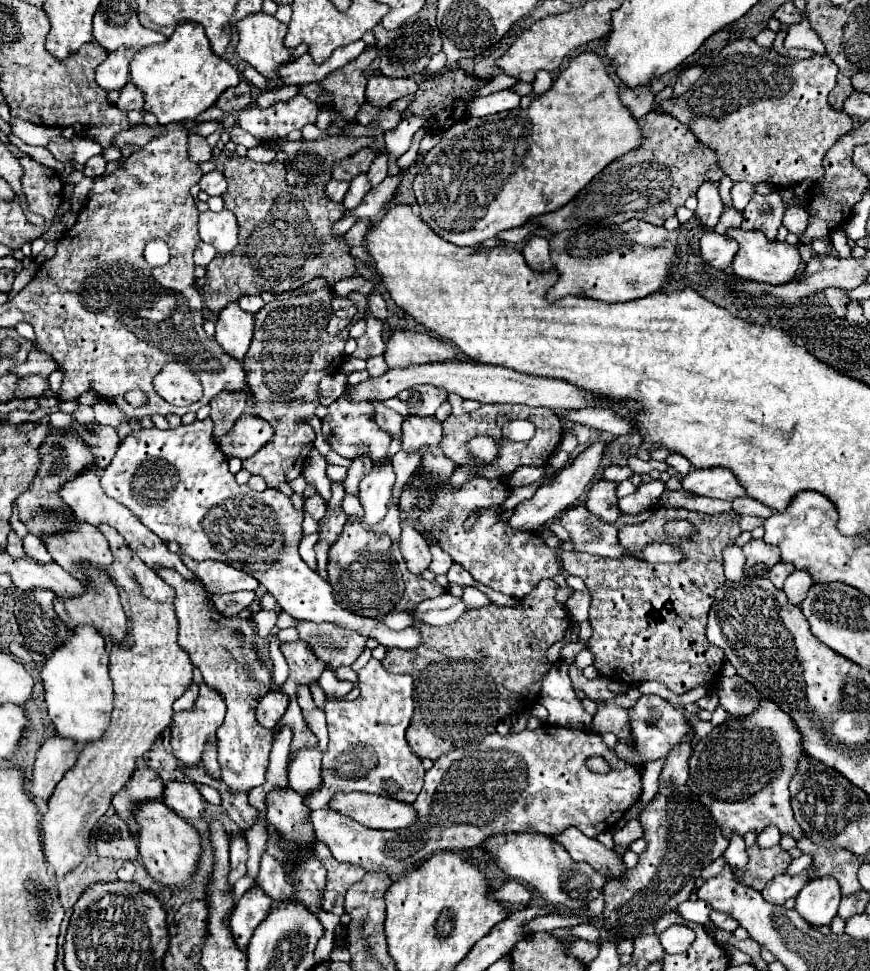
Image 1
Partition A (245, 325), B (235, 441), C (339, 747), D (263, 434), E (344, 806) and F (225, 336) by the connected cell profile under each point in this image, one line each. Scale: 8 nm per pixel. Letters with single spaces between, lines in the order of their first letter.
A F
B D
C
E

